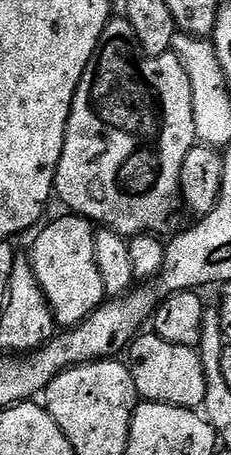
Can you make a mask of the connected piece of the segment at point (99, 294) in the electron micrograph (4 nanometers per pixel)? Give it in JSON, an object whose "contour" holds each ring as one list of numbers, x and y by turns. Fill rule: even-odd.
{"contour":[[65,217,55,222,47,221,37,231,34,251,29,251,28,257,36,272,38,286,52,308,55,323,62,328,73,328,100,309,107,297,104,280,100,280,100,268,96,264,95,223,89,218]]}

